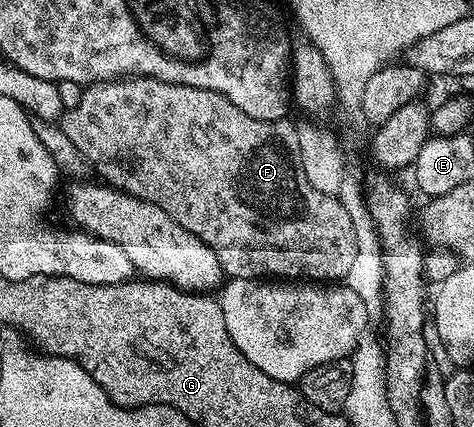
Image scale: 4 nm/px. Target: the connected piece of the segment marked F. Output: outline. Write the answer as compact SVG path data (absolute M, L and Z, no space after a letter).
M137 76L134 78L120 78L118 80L100 80L94 84L86 85L81 94L81 102L77 106L66 109L61 117L61 127L68 135L69 141L77 148L88 165L93 169L100 181L106 182L112 188L118 188L121 192L128 192L131 196L136 196L142 200L153 202L173 218L189 234L201 238L201 242L208 245L212 252L218 254L217 260L231 278L241 280L256 279L255 267L275 268L279 260L275 257L275 252L284 252L287 257L283 260L284 277L291 278L294 272L300 272L300 277L310 278L315 282L343 282L356 271L355 259L359 256L359 240L355 237L355 224L351 221L351 216L347 213L347 208L342 204L342 199L326 196L313 186L305 178L305 170L299 161L299 142L301 133L290 124L290 119L282 120L258 120L249 118L233 102L229 102L221 94L201 90L193 86L181 86L180 84L166 84L164 80L154 80L151 76Z

